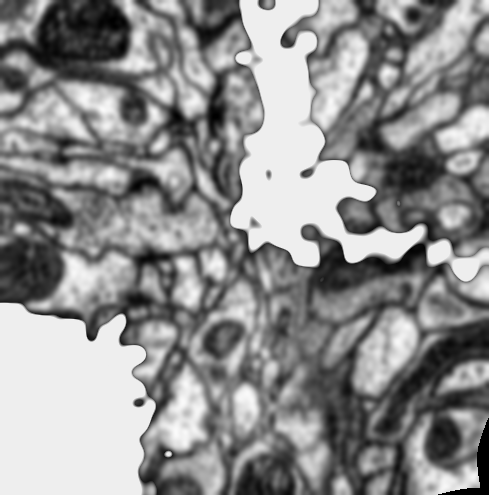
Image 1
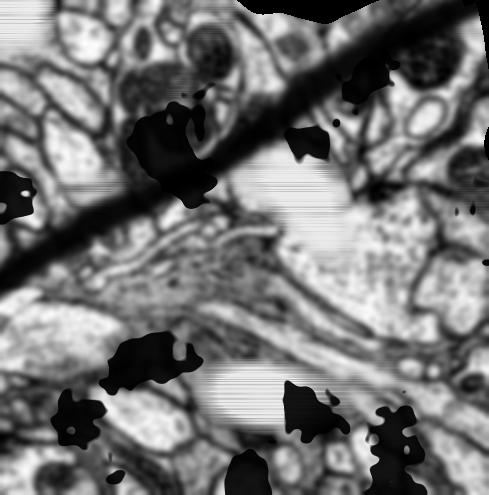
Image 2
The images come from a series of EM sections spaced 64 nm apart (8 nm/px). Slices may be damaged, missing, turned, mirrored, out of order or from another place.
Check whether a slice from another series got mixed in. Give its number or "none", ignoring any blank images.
none

